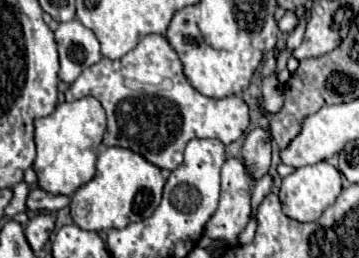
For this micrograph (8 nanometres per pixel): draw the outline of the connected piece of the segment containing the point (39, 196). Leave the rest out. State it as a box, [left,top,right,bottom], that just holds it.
[27,187,69,213]

